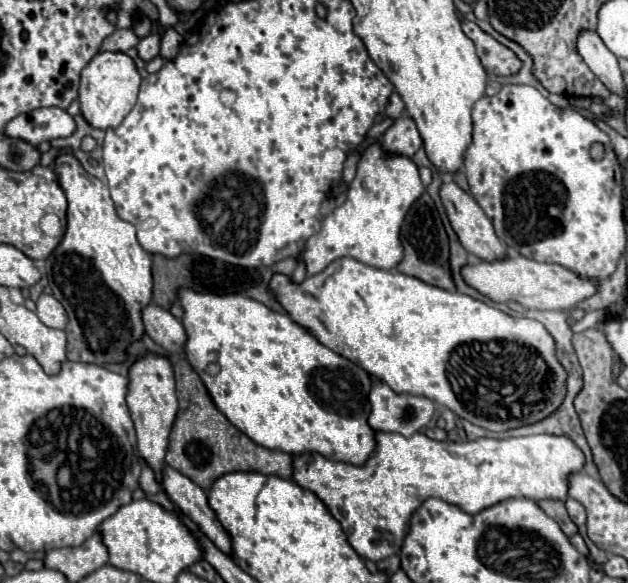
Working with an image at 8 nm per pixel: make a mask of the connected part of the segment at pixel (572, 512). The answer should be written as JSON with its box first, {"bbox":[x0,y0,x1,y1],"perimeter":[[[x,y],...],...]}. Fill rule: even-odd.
{"bbox":[564,499,586,525],"perimeter":[[[566,499],[564,505],[566,505],[566,509],[568,509],[570,519],[572,519],[576,525],[584,525],[584,523],[586,523],[586,511],[584,511],[584,507],[582,507],[578,501]]]}

